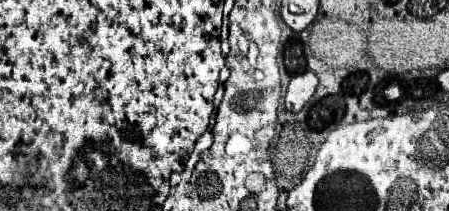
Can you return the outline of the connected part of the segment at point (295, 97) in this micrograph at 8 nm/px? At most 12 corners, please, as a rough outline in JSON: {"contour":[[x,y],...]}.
{"contour":[[314,72],[294,76],[286,92],[286,110],[298,112],[318,86]]}

